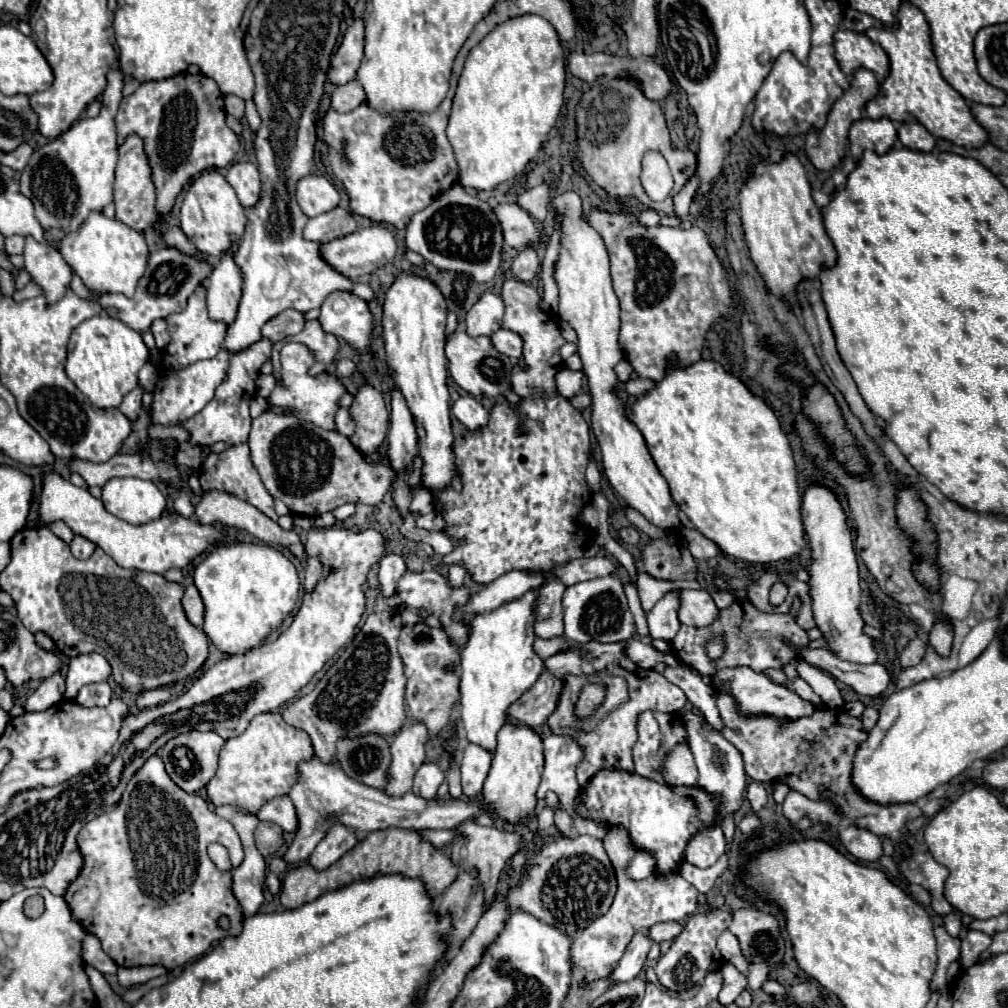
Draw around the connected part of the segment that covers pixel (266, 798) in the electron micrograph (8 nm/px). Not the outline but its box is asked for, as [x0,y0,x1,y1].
[206,712,314,812]

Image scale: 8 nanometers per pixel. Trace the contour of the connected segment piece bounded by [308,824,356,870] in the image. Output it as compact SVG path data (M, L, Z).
M334 824L326 834L326 838L310 854L308 864L314 870L326 870L332 864L336 864L354 846L356 846L356 834L342 824Z

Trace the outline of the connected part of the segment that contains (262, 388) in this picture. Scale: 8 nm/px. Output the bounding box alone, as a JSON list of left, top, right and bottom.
[256,374,276,398]

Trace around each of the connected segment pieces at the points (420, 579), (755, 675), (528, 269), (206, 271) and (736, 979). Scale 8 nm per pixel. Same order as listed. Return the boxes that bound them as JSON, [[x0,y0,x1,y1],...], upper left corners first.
[[398,570,470,648],[712,666,816,720],[512,248,540,282],[98,246,212,334],[718,962,746,1006]]

